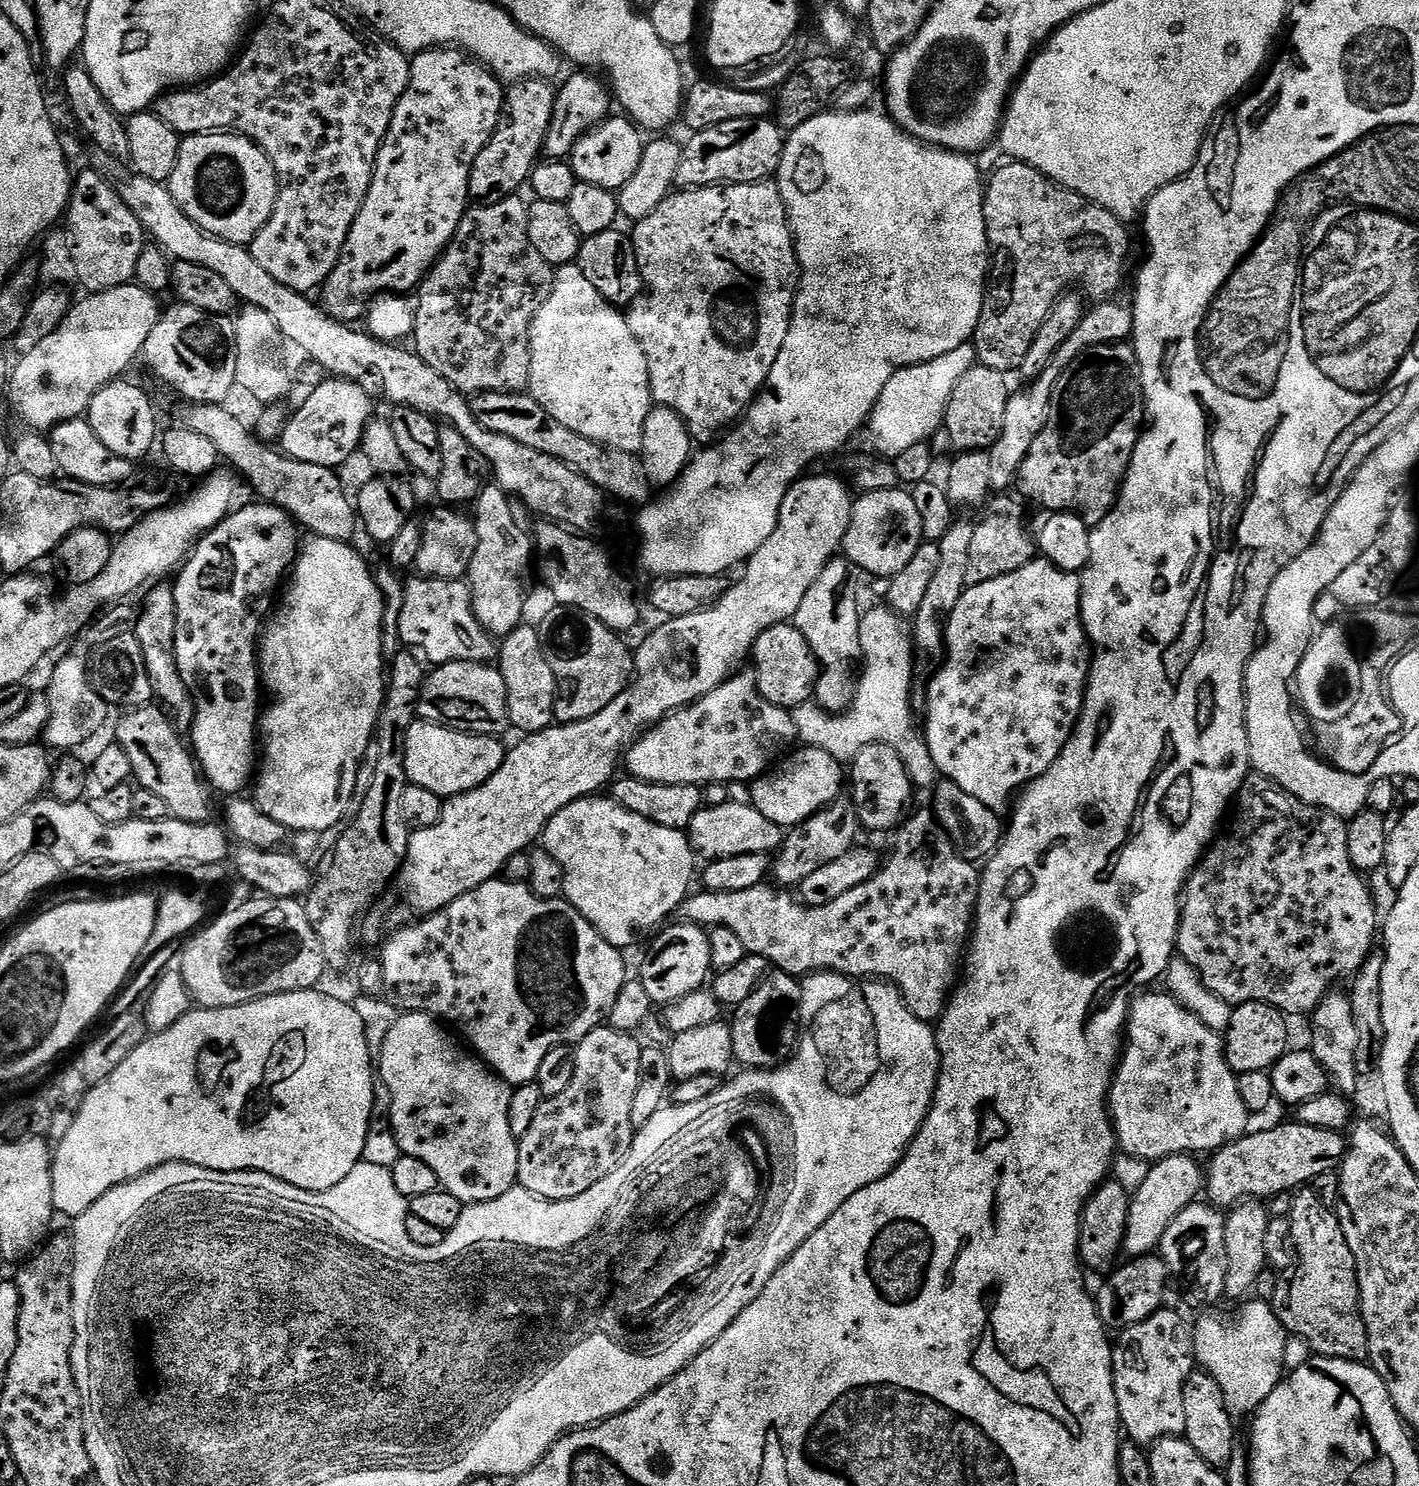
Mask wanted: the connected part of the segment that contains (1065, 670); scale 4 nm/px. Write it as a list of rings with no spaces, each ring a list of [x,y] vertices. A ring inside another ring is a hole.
[[[1033,558],[1026,566],[1010,574],[1002,574],[998,578],[990,578],[990,582],[965,587],[962,598],[958,606],[954,606],[948,619],[948,626],[944,629],[942,663],[944,665],[940,669],[939,667],[935,669],[936,677],[928,684],[928,721],[925,722],[924,728],[922,724],[922,735],[928,742],[930,758],[934,758],[936,771],[943,779],[954,783],[958,789],[965,791],[982,806],[999,814],[1007,813],[1017,793],[1032,780],[1046,774],[1050,766],[1054,766],[1058,754],[1071,738],[1072,731],[1076,729],[1076,722],[1080,719],[1080,713],[1084,710],[1084,694],[1088,687],[1090,667],[1090,645],[1088,635],[1084,632],[1084,623],[1080,621],[1080,576],[1074,572],[1063,572],[1045,558]]]

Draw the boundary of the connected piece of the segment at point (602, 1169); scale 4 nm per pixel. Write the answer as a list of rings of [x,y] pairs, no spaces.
[[[601,1026],[590,1034],[586,1034],[586,1038],[582,1038],[579,1044],[575,1045],[573,1078],[571,1078],[569,1086],[558,1097],[545,1099],[544,1103],[538,1106],[538,1114],[534,1114],[534,1123],[530,1125],[530,1130],[526,1130],[526,1134],[519,1137],[520,1149],[518,1150],[518,1174],[516,1175],[519,1187],[530,1190],[530,1194],[543,1200],[578,1198],[578,1194],[590,1190],[590,1186],[596,1185],[597,1182],[602,1182],[602,1178],[606,1178],[606,1174],[610,1174],[618,1165],[624,1163],[634,1135],[634,1129],[630,1122],[630,1106],[634,1106],[634,1094],[638,1094],[638,1082],[640,1081],[640,1049],[642,1044],[636,1039],[637,1037],[633,1033],[619,1032],[611,1026]]]

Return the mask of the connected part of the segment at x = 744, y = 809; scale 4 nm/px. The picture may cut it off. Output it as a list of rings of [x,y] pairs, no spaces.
[[[751,803],[744,804],[716,804],[713,808],[701,807],[699,812],[688,823],[686,835],[695,851],[705,861],[721,860],[722,858],[736,858],[746,854],[772,854],[782,843],[782,829],[780,825],[770,822],[763,814],[753,808]]]

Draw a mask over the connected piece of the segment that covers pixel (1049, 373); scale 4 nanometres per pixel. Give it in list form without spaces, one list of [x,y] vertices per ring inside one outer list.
[[[1109,298],[1095,306],[1089,307],[1085,311],[1082,322],[1066,342],[1062,342],[1062,350],[1054,354],[1050,366],[1042,370],[1042,374],[1037,380],[1031,381],[1021,392],[1013,391],[1008,398],[1006,414],[1002,414],[1000,430],[996,433],[996,439],[992,442],[992,447],[987,449],[990,460],[990,480],[989,489],[996,494],[1004,494],[1007,488],[1011,489],[1016,482],[1016,475],[1034,444],[1034,438],[1042,430],[1046,422],[1046,414],[1050,406],[1050,394],[1054,390],[1054,382],[1058,382],[1060,375],[1086,350],[1097,348],[1099,344],[1118,344],[1127,341],[1132,335],[1132,309],[1127,303],[1115,304],[1115,299]]]

